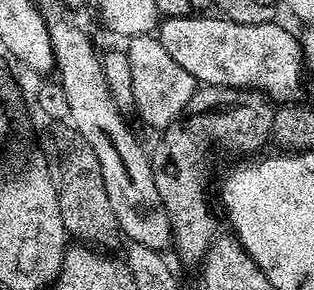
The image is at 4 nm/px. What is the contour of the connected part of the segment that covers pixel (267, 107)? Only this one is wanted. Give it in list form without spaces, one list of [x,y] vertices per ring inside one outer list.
[[[215,85],[198,86],[188,103],[189,115],[197,114],[196,130],[183,126],[183,121],[168,124],[161,131],[158,144],[152,149],[149,164],[154,174],[154,186],[161,195],[162,204],[170,220],[173,251],[186,266],[196,267],[203,261],[210,244],[217,235],[218,222],[210,210],[206,184],[198,173],[204,158],[202,135],[214,140],[224,148],[234,148],[238,152],[252,152],[269,143],[273,128],[275,107],[263,92],[256,89],[241,89],[228,100],[228,105],[208,114],[202,113],[204,106],[214,106],[221,91]]]

